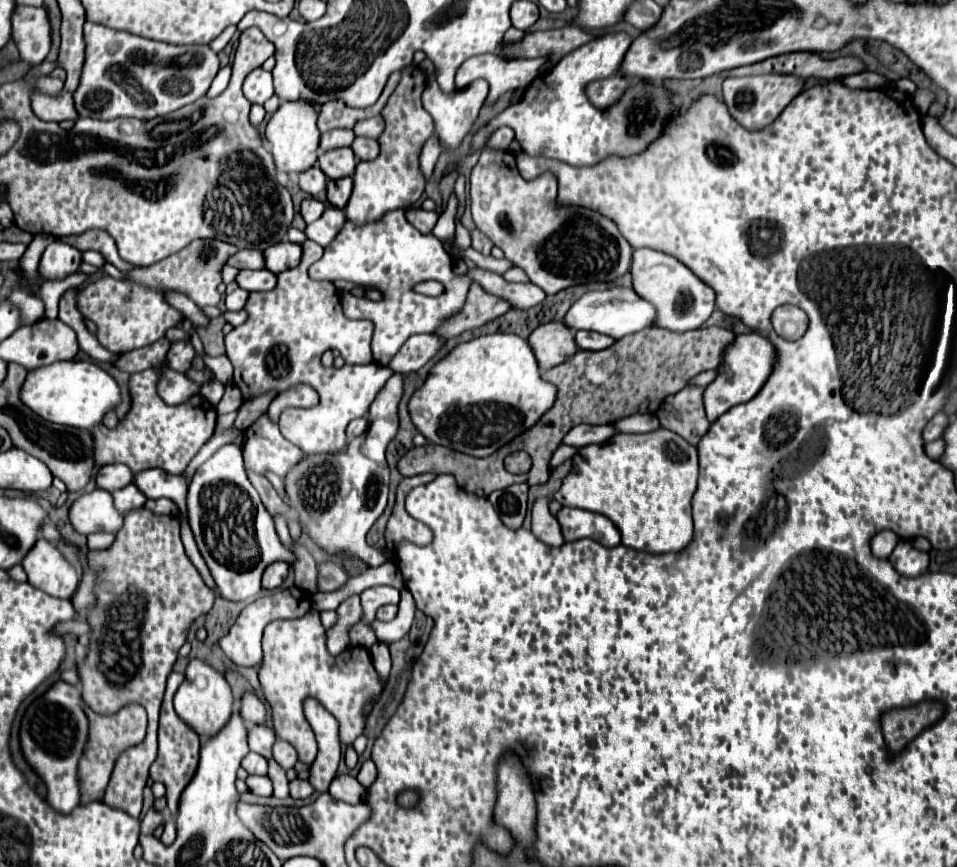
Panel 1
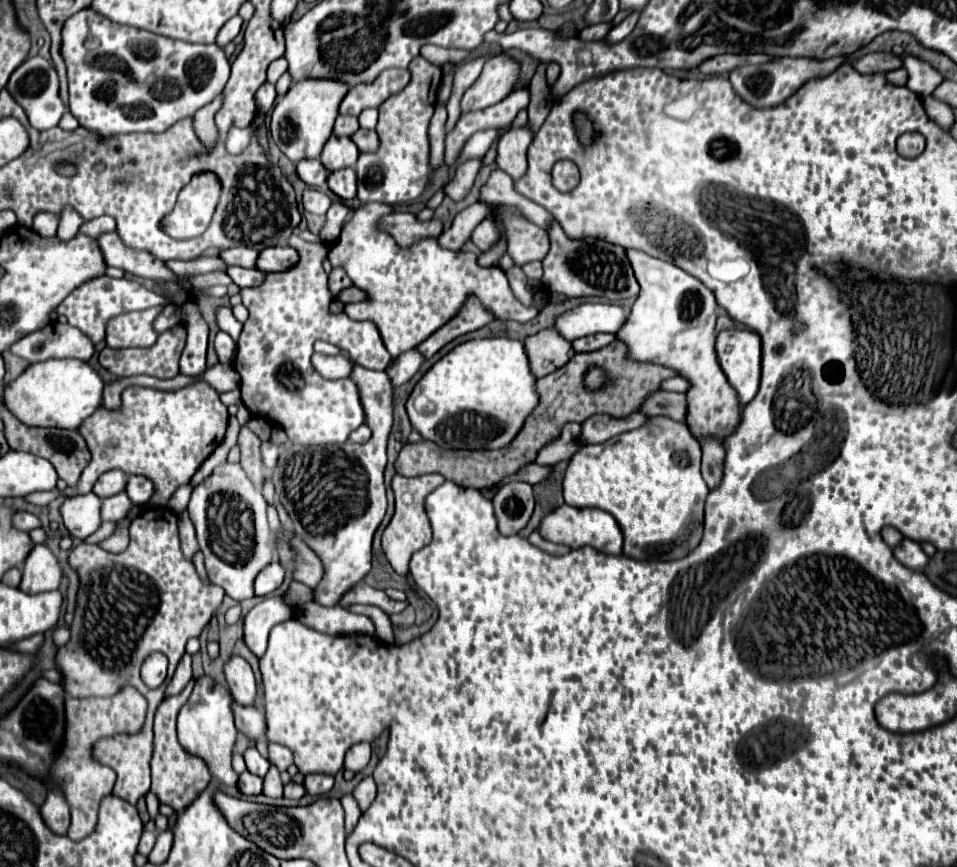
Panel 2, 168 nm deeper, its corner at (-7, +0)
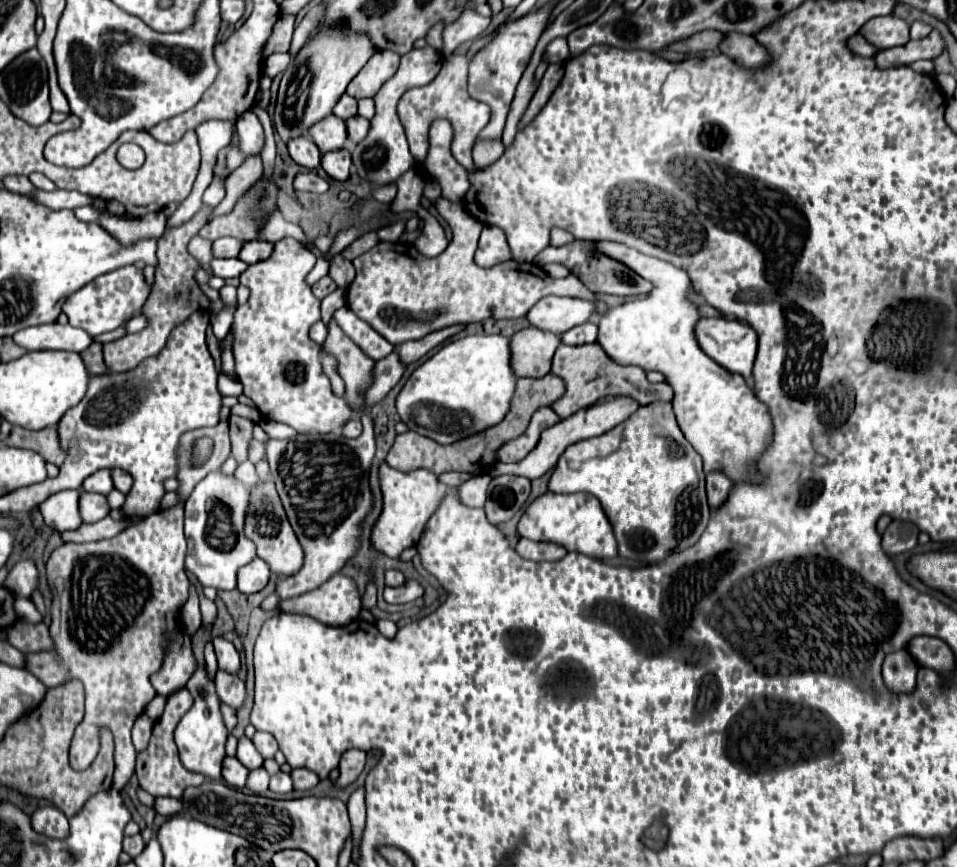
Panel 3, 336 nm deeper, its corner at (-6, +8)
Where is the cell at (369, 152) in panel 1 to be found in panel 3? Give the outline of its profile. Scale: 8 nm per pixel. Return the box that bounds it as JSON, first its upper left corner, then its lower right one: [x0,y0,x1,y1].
[346,115,370,143]

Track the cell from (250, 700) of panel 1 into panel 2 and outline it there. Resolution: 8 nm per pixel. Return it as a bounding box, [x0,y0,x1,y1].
[225,655,257,707]

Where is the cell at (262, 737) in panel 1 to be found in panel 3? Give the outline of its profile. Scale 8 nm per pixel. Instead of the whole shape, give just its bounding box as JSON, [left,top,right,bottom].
[214,671,246,709]

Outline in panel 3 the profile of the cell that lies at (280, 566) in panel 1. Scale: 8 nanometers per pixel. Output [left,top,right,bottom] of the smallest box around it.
[236,559,270,593]

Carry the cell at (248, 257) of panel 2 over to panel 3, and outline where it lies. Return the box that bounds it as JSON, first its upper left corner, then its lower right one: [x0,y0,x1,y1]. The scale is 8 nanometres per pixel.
[212,237,242,257]

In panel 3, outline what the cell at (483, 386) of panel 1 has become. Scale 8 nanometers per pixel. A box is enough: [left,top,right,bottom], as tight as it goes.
[396,335,516,445]

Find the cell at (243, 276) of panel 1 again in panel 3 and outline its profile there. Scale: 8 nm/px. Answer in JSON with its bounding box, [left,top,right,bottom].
[210,259,246,279]

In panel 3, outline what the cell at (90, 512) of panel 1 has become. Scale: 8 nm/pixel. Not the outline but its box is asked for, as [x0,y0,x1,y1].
[40,491,82,531]

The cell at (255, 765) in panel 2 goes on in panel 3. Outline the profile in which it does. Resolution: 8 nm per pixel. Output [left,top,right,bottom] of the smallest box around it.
[236,737,262,769]

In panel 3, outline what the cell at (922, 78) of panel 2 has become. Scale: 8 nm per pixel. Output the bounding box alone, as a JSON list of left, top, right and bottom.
[910,21,932,39]

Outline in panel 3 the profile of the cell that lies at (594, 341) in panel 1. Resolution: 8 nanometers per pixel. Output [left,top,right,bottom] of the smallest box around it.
[560,321,598,345]

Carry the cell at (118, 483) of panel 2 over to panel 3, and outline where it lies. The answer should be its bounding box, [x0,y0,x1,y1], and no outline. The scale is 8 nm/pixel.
[82,469,114,495]

